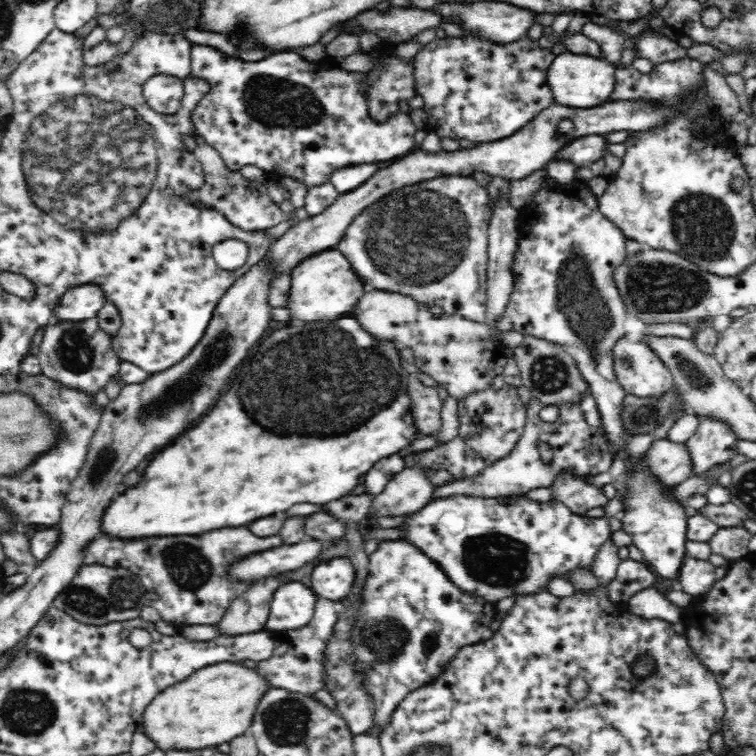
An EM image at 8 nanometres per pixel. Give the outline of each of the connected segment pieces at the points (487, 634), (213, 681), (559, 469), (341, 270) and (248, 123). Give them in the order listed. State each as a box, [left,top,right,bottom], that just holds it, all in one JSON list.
[[351,539,497,737],[142,662,271,752],[432,400,612,498],[285,247,374,320],[191,44,417,189]]

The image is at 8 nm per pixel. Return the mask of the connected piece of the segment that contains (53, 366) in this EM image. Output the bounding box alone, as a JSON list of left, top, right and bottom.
[36,316,122,395]

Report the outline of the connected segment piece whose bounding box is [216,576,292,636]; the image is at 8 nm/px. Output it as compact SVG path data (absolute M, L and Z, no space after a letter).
M287 576L266 577L250 585L230 603L221 621L217 622L219 634L236 636L264 630L273 591L288 581L292 580Z

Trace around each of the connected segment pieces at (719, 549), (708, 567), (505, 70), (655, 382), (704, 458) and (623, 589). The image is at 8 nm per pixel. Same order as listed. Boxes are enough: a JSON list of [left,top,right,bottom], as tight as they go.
[[710,527,753,560],[675,557,716,598],[415,32,556,144],[613,334,674,398],[686,416,739,475],[607,559,656,604]]

